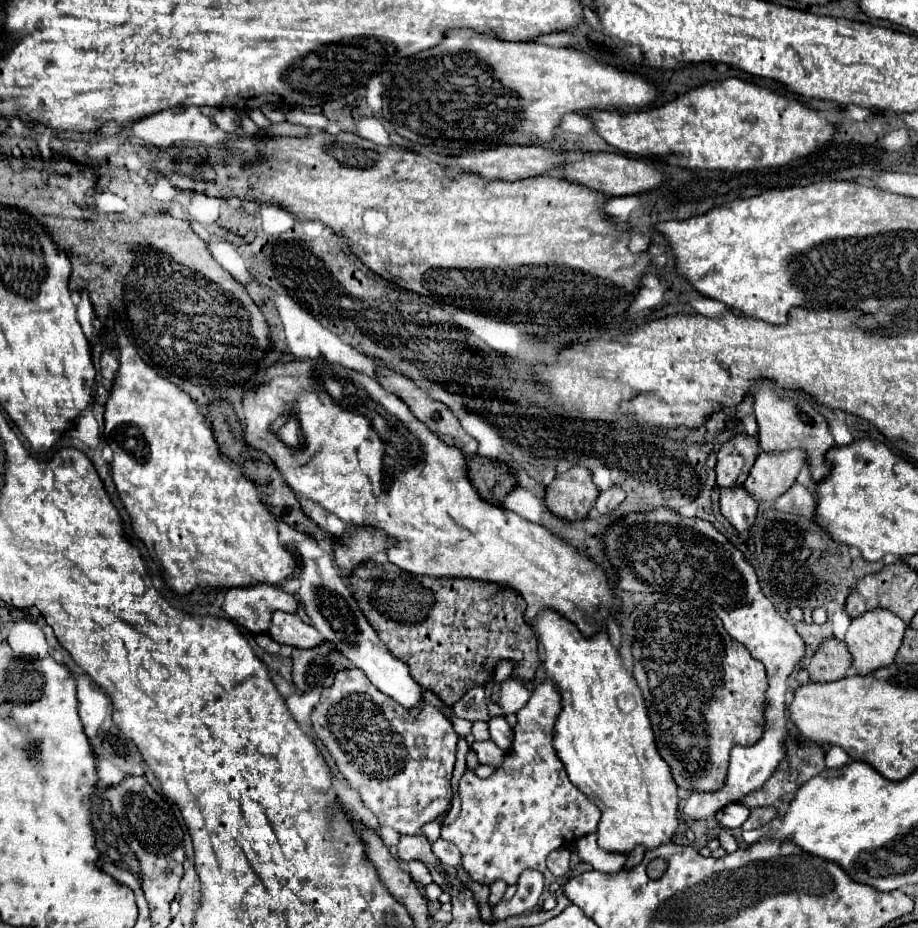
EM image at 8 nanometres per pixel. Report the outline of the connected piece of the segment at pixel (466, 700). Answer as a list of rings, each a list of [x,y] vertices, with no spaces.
[[[476,686],[472,690],[468,690],[454,706],[452,706],[454,714],[458,718],[466,718],[470,722],[476,722],[476,720],[482,720],[482,722],[488,722],[490,720],[490,714],[488,714],[488,706],[486,706],[486,694],[484,694],[484,688],[482,686]]]

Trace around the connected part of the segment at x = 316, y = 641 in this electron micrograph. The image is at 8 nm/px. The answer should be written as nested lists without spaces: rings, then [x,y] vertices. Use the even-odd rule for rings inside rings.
[[[286,612],[274,614],[270,638],[276,640],[278,644],[286,644],[294,648],[314,648],[324,644],[324,638],[314,626],[304,624],[298,614],[286,614]]]

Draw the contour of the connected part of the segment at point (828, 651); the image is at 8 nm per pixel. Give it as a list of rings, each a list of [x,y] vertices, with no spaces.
[[[830,638],[824,640],[818,652],[810,658],[806,666],[812,682],[834,682],[850,672],[850,656],[844,642]]]

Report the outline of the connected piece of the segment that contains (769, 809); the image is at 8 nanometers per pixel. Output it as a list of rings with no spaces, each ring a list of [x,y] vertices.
[[[766,806],[766,808],[752,808],[748,820],[742,824],[742,830],[754,830],[760,828],[764,824],[768,824],[770,820],[774,820],[778,816],[778,810],[774,806]]]

